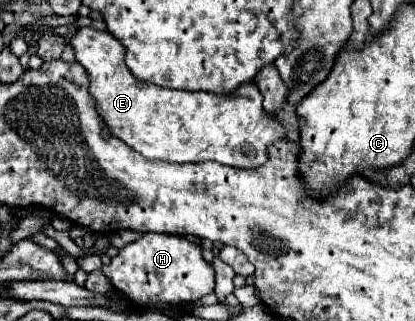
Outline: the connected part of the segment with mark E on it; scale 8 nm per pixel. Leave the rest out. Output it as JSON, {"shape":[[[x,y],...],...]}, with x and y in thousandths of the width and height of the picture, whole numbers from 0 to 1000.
{"shape":[[[198,84],[169,121],[169,140],[183,165],[183,190],[207,215],[217,252],[217,296],[231,315],[231,346],[251,383],[260,383],[260,408],[313,452],[352,495],[395,495],[414,508],[482,508],[482,502],[525,502],[535,514],[607,526],[627,520],[646,495],[646,458],[670,433],[689,427],[689,402],[670,371],[651,371],[631,340],[631,296],[612,259],[583,265],[573,283],[554,296],[516,296],[492,283],[419,283],[376,271],[347,252],[328,252],[328,240],[308,221],[299,196],[299,146],[289,128],[270,121],[260,97],[231,97],[222,84]]]}

